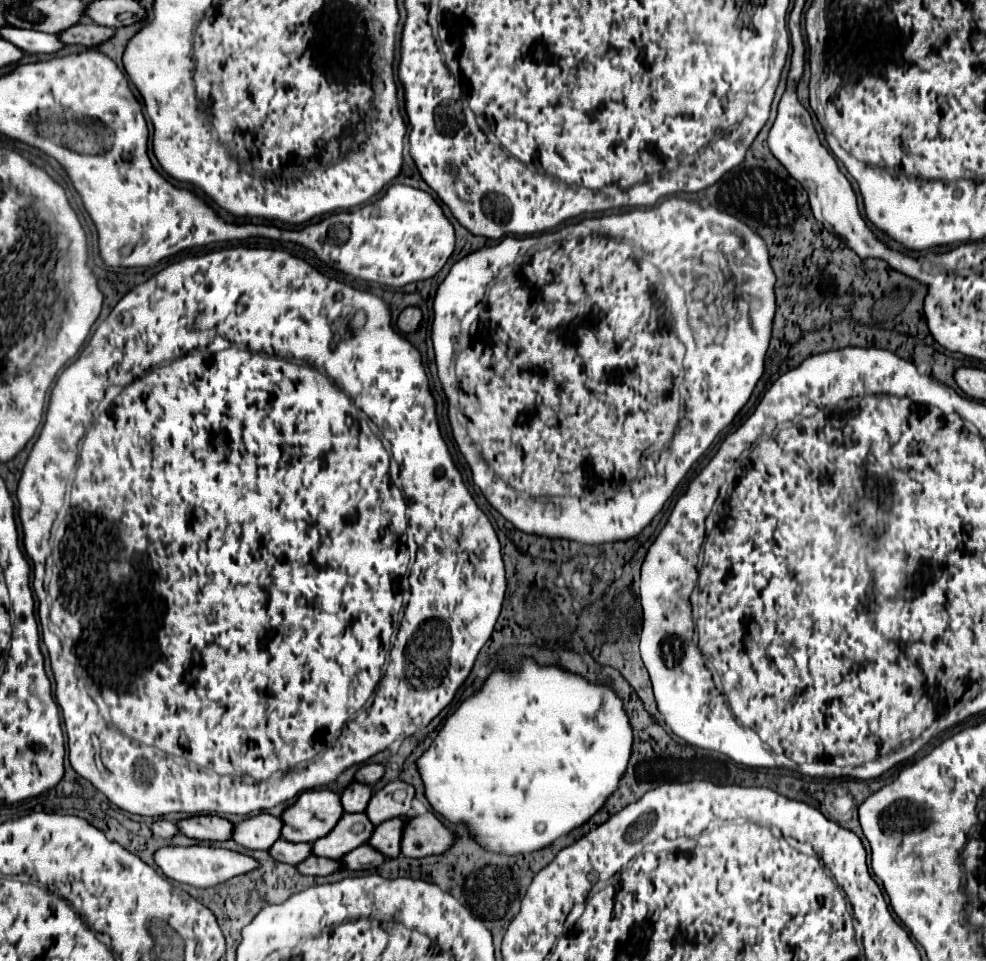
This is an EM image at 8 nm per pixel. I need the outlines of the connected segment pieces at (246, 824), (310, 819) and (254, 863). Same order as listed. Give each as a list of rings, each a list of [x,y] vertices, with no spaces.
[[[258,814],[244,818],[234,824],[234,842],[248,850],[270,850],[272,844],[280,838],[280,818],[272,814]]]
[[[308,790],[302,792],[298,796],[298,802],[294,806],[290,806],[288,810],[284,810],[282,820],[284,820],[284,828],[282,828],[282,838],[288,842],[314,842],[318,838],[328,836],[328,832],[332,832],[334,824],[340,820],[340,816],[344,814],[344,808],[340,804],[340,796],[332,790]]]
[[[166,846],[166,848],[160,848],[154,854],[154,858],[156,858],[158,868],[170,880],[176,880],[180,884],[190,884],[196,888],[210,888],[210,886],[222,884],[234,876],[250,872],[252,868],[258,868],[258,860],[254,860],[252,856],[238,854],[238,852],[224,850],[224,848],[216,848],[216,846],[190,846],[190,848]]]

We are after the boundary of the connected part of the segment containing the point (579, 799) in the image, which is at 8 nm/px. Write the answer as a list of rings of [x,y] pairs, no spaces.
[[[524,660],[520,664],[520,672],[510,672],[510,670],[492,672],[486,684],[482,686],[482,690],[460,704],[460,708],[444,722],[432,746],[418,760],[418,768],[426,784],[426,796],[436,812],[444,814],[450,822],[466,822],[472,828],[476,842],[488,848],[490,852],[518,854],[518,852],[534,852],[544,846],[550,846],[554,840],[558,840],[560,836],[566,836],[570,830],[582,826],[592,814],[596,814],[600,806],[606,802],[606,798],[618,788],[618,780],[622,778],[630,760],[630,750],[632,750],[630,722],[622,708],[622,700],[612,692],[612,688],[590,684],[582,676],[564,672],[562,668],[556,668],[556,666],[542,668],[534,660]]]

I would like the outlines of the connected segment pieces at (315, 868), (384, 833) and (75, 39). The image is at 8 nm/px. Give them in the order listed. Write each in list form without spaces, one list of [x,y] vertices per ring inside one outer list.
[[[310,856],[302,864],[298,864],[298,870],[302,874],[312,874],[312,876],[328,876],[338,872],[340,868],[342,868],[342,860],[320,858],[320,856]]]
[[[408,816],[392,818],[392,820],[386,820],[384,824],[378,824],[372,838],[368,840],[368,844],[378,848],[384,856],[396,858],[400,854],[400,840],[402,840],[406,822],[408,822]]]
[[[88,22],[88,24],[76,24],[70,30],[62,32],[60,40],[64,44],[82,44],[86,48],[94,48],[100,46],[102,42],[108,42],[112,36],[114,36],[112,28]]]

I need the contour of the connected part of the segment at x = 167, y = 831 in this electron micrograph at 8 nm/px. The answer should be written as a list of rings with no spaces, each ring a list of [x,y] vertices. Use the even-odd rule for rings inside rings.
[[[158,820],[152,824],[152,832],[154,836],[160,836],[160,838],[172,838],[176,834],[180,834],[178,826],[174,822],[168,822],[168,820]]]

